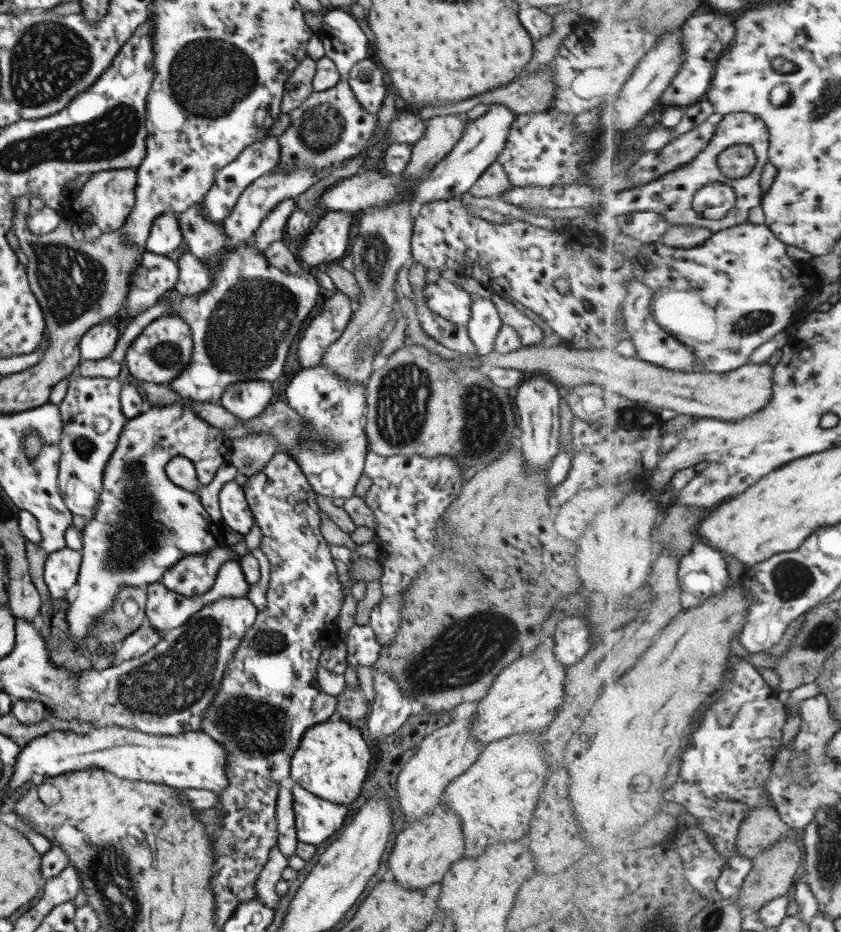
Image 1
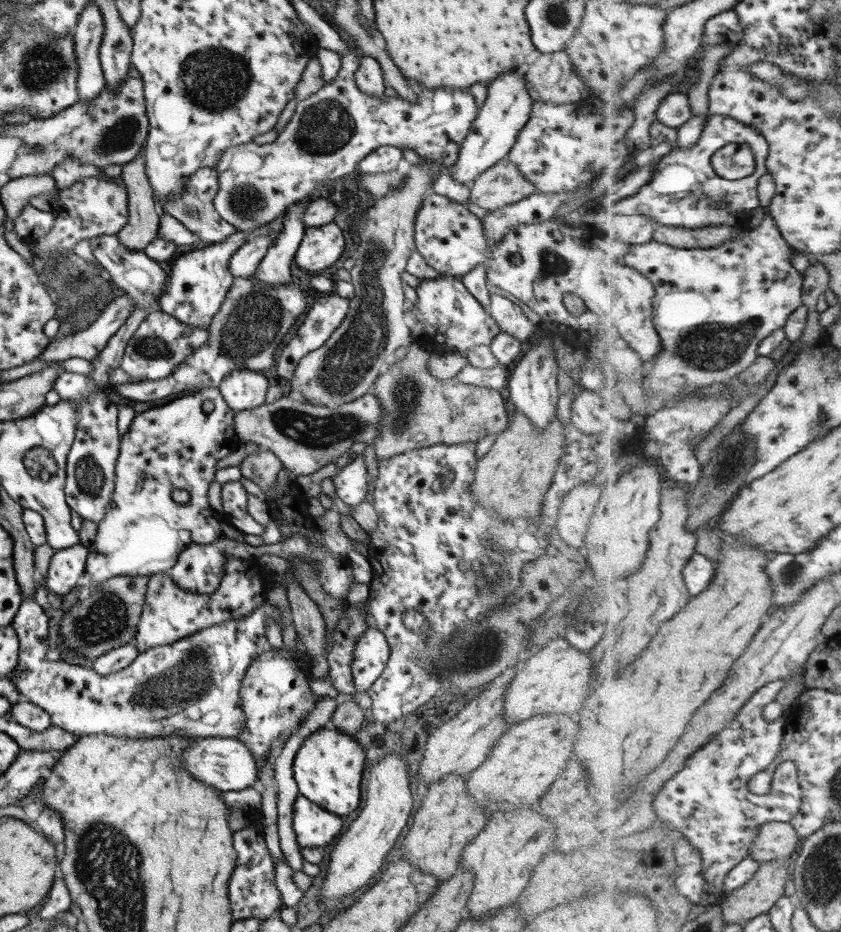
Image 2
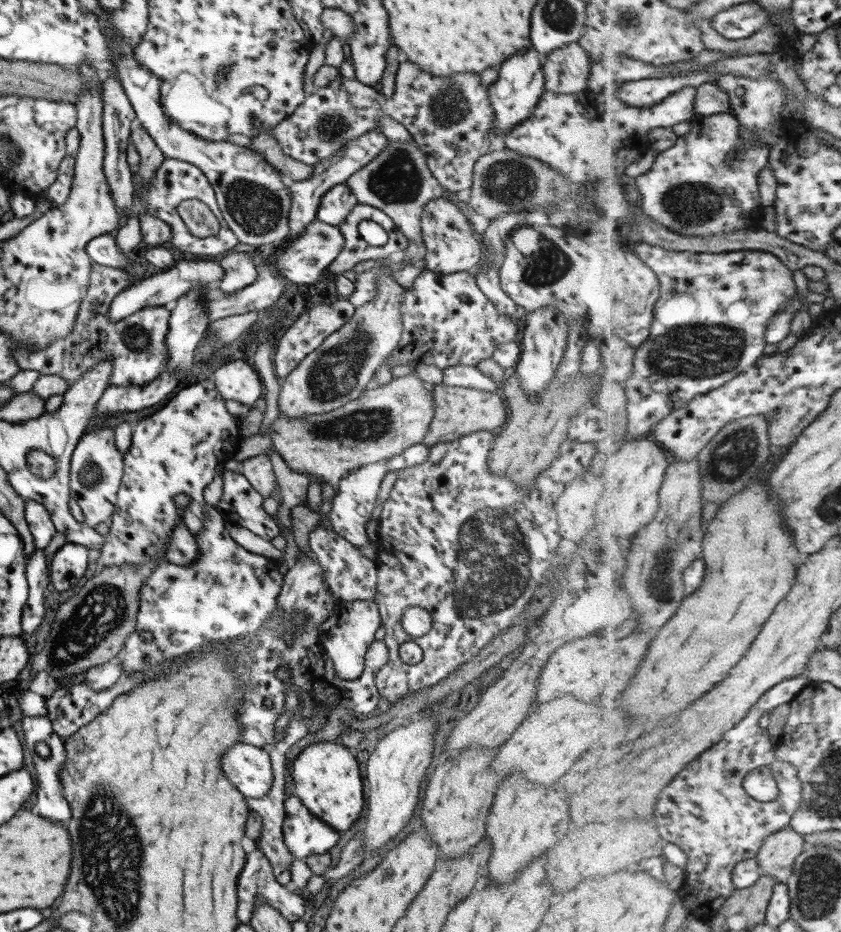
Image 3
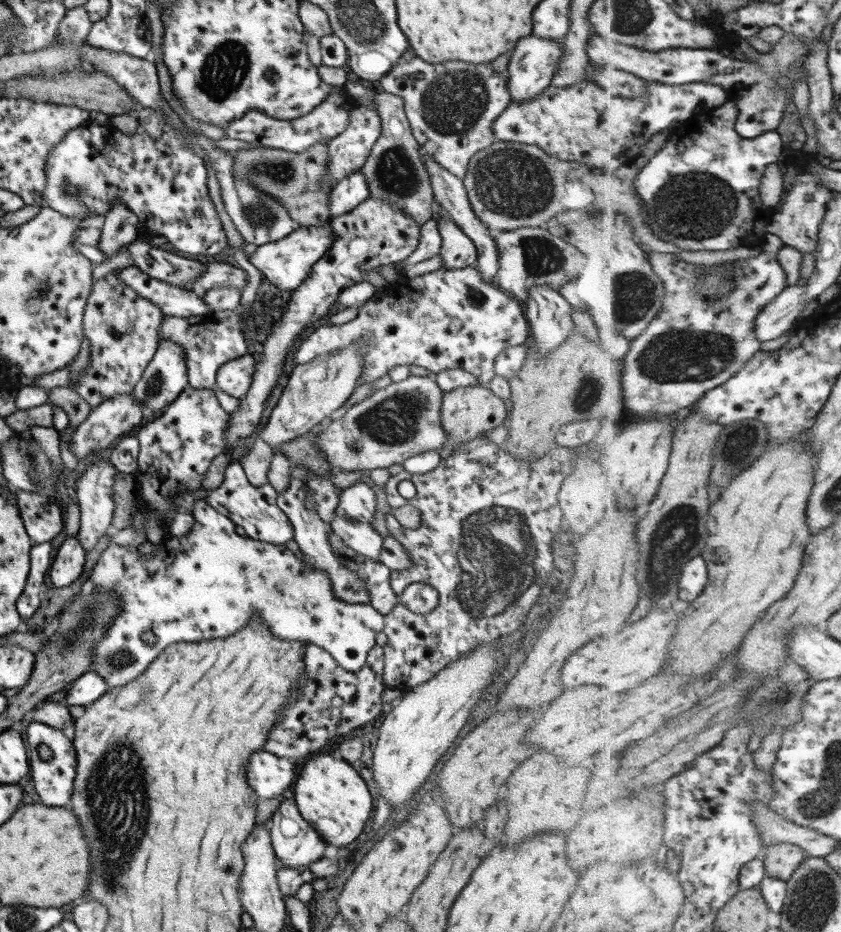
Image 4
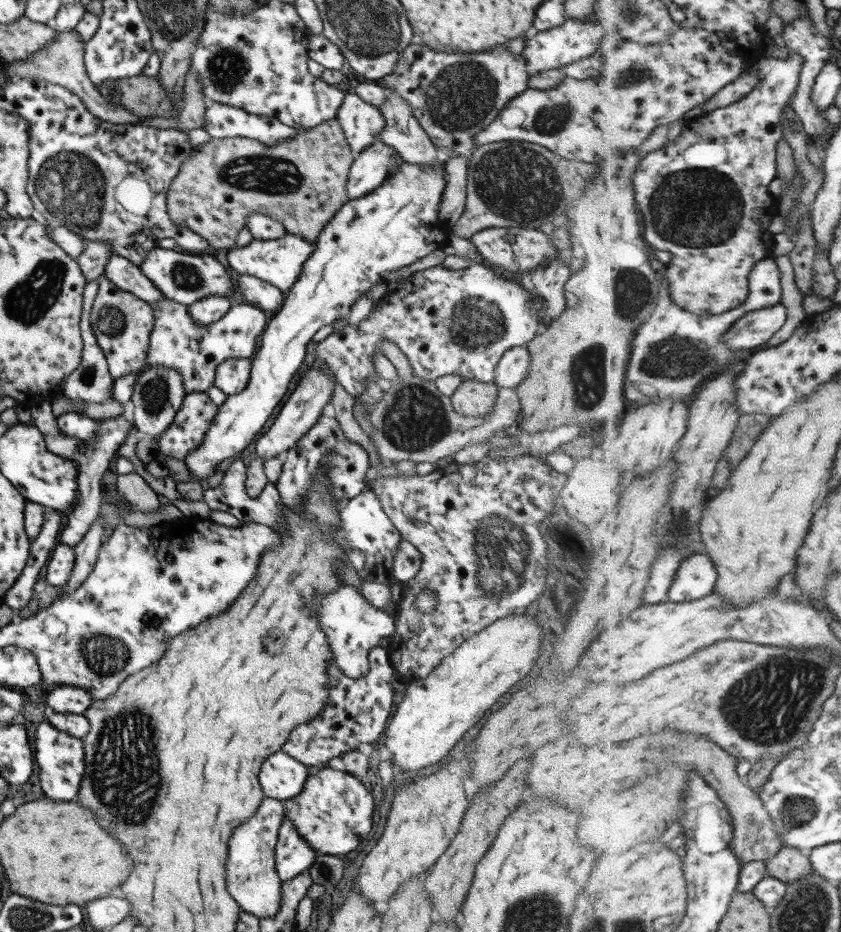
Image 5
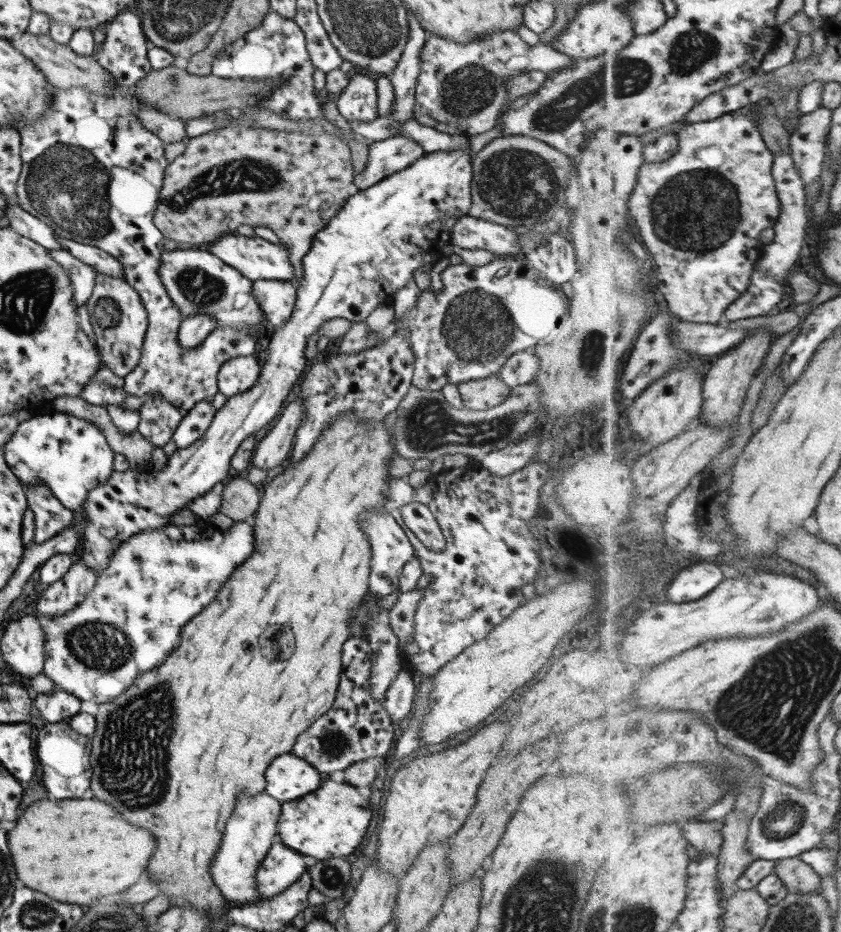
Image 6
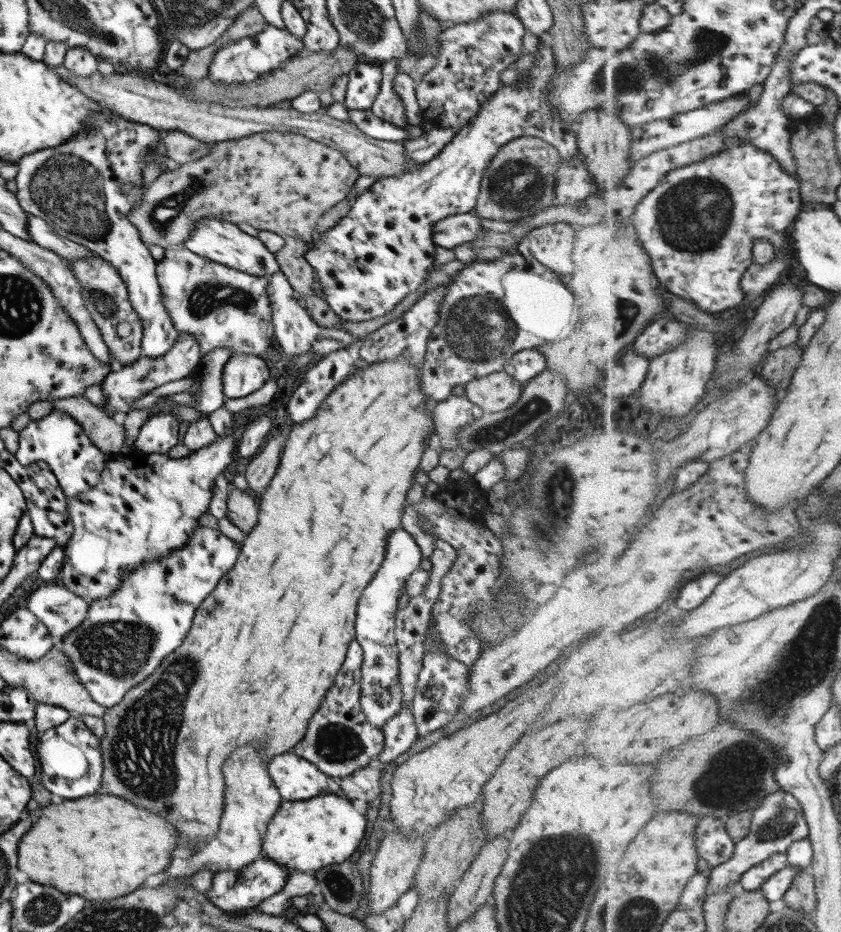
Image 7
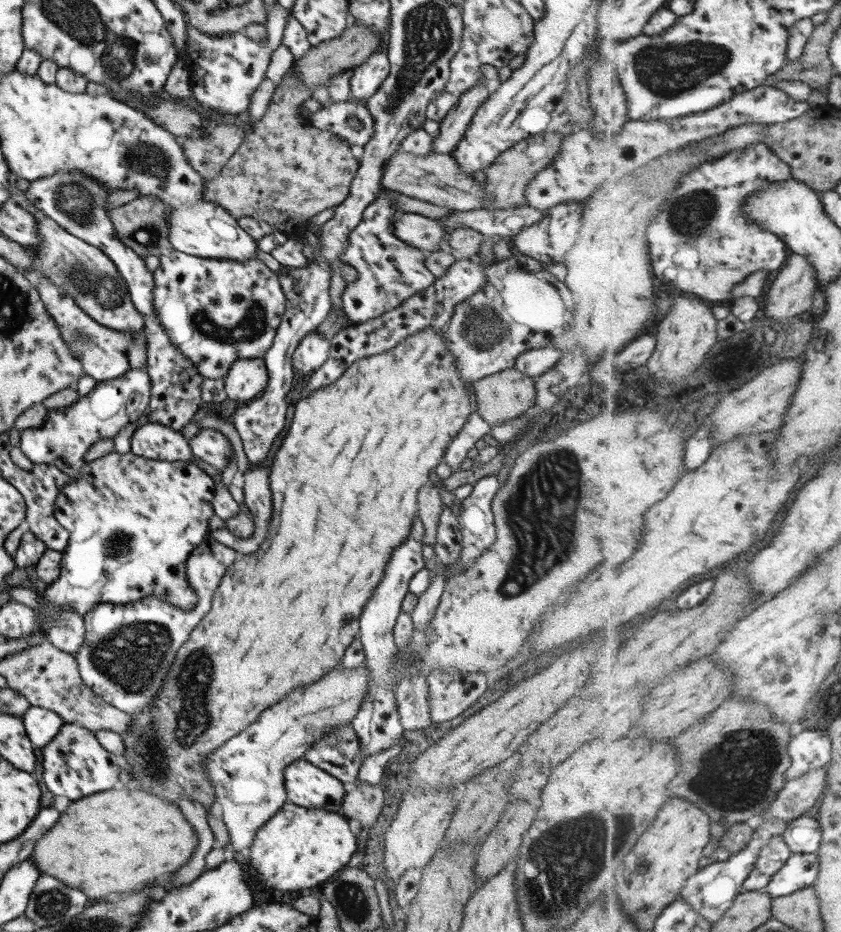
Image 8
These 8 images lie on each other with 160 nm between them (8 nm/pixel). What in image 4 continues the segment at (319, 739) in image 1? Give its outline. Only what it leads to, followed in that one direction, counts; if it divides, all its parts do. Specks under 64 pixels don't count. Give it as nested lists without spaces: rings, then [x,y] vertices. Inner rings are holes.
[[[329,751],[311,754],[303,761],[303,768],[294,779],[289,795],[294,799],[297,812],[328,846],[344,847],[353,842],[363,832],[363,826],[371,814],[371,794],[367,792],[367,786],[359,777],[357,767],[345,762],[343,758],[335,759]]]

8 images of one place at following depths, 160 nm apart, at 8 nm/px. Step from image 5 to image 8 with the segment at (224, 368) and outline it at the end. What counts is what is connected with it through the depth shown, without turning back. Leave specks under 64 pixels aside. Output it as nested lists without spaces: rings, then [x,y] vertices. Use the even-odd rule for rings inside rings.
[[[236,360],[222,380],[226,398],[235,402],[252,401],[267,385],[264,360]]]

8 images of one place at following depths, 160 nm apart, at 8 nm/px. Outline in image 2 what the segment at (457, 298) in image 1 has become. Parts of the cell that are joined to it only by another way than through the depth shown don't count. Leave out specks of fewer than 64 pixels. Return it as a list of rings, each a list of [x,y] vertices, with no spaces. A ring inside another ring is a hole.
[[[443,275],[432,279],[415,280],[416,301],[408,308],[408,314],[422,326],[421,335],[412,342],[429,352],[438,349],[465,356],[473,346],[486,346],[500,333],[499,325],[489,316],[472,294],[467,292],[463,278]]]

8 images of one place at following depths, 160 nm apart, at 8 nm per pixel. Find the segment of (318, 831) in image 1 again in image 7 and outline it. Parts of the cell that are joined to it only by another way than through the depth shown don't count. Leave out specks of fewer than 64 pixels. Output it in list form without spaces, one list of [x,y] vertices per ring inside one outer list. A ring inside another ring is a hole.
[[[259,856],[251,864],[241,868],[241,870],[214,874],[205,898],[213,906],[226,913],[245,913],[254,910],[262,901],[273,897],[273,894],[277,894],[283,888],[284,883],[287,882],[289,875],[290,872],[283,869],[281,865],[273,863],[271,858]]]

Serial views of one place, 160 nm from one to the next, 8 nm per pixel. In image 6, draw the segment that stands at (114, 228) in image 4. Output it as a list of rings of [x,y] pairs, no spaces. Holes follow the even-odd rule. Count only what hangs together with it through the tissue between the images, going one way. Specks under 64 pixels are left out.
[[[49,249],[48,255],[68,274],[69,284],[72,286],[72,297],[76,306],[79,307],[84,304],[92,293],[96,270],[61,249]]]

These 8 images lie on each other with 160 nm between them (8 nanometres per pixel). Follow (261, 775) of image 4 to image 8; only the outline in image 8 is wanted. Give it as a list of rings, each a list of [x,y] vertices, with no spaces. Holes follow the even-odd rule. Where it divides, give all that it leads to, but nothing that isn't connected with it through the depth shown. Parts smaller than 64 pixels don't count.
[[[305,759],[290,762],[283,769],[287,802],[303,808],[339,812],[345,790],[342,782]]]

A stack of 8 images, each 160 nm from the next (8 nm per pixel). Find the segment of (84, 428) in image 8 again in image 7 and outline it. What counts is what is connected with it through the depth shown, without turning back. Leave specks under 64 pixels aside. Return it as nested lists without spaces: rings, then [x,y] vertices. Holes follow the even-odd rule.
[[[184,334],[176,339],[174,345],[164,356],[157,359],[140,356],[135,359],[133,364],[114,368],[99,385],[101,391],[105,394],[105,398],[107,398],[107,404],[103,410],[111,417],[116,410],[127,413],[132,410],[133,401],[139,399],[139,397],[147,395],[149,391],[165,383],[177,381],[190,375],[197,368],[199,360],[198,346],[195,339],[188,334]],[[55,409],[46,414],[43,419],[30,421],[18,433],[18,449],[13,456],[23,466],[35,461],[46,462],[65,498],[73,498],[96,486],[99,482],[100,470],[109,457],[89,440],[83,428],[75,420]]]

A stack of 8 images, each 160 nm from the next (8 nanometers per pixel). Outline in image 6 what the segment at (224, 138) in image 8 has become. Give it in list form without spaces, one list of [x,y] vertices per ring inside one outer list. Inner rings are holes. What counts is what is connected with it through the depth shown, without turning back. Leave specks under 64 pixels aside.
[[[133,108],[138,121],[164,144],[181,142],[186,138],[185,121],[172,119],[153,108]]]

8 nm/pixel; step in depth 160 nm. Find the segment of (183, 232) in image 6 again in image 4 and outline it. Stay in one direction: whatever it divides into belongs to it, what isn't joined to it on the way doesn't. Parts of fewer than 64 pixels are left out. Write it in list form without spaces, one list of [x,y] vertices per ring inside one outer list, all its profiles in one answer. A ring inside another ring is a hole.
[[[317,141],[309,146],[309,150],[301,154],[289,153],[269,147],[248,148],[249,150],[235,150],[232,162],[232,175],[240,178],[257,190],[274,198],[285,207],[289,218],[299,226],[321,226],[330,220],[328,200],[331,185],[322,187],[322,180],[326,178],[327,141]]]

